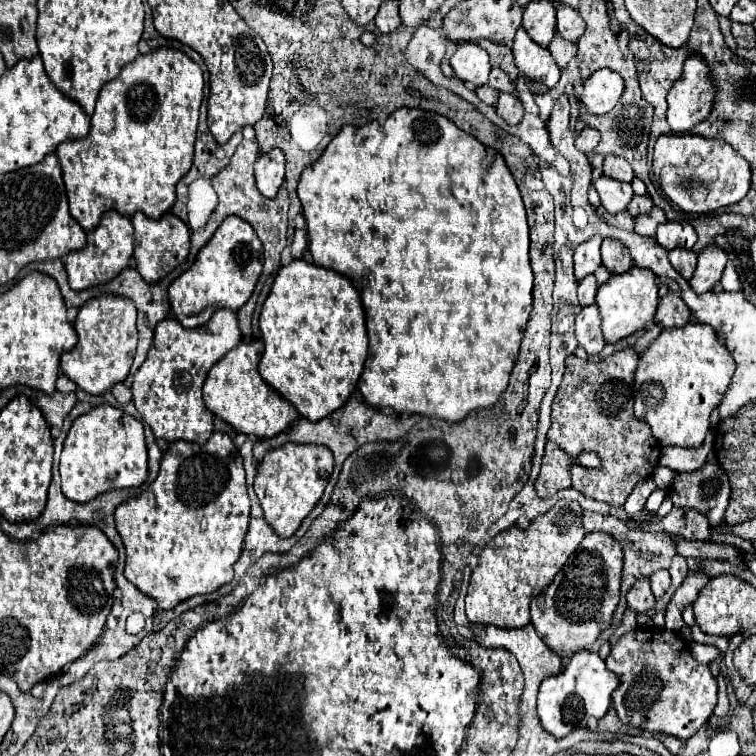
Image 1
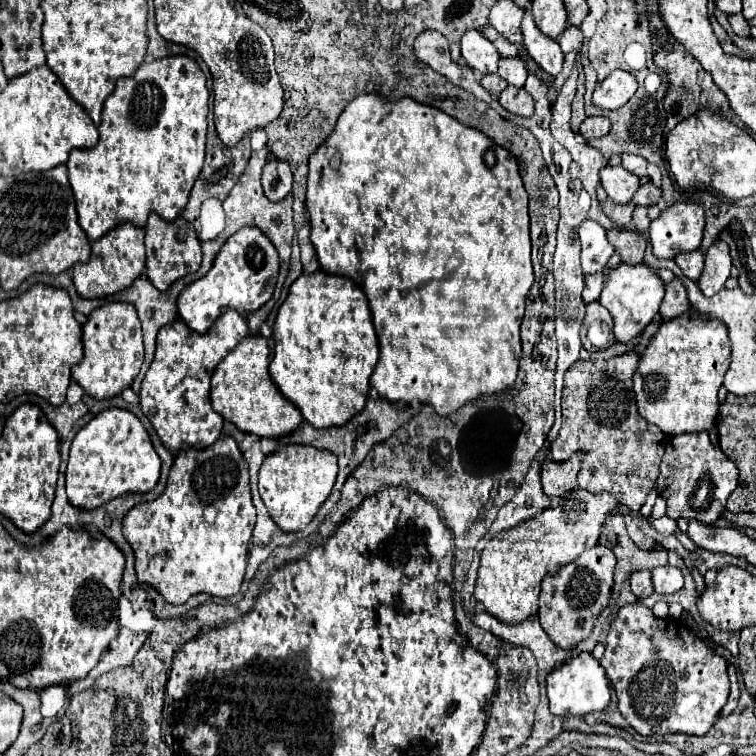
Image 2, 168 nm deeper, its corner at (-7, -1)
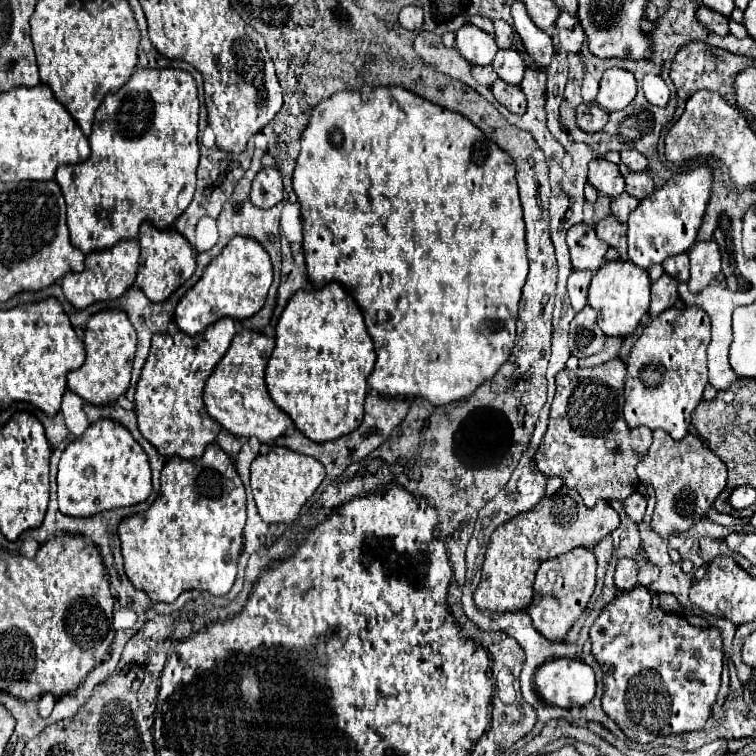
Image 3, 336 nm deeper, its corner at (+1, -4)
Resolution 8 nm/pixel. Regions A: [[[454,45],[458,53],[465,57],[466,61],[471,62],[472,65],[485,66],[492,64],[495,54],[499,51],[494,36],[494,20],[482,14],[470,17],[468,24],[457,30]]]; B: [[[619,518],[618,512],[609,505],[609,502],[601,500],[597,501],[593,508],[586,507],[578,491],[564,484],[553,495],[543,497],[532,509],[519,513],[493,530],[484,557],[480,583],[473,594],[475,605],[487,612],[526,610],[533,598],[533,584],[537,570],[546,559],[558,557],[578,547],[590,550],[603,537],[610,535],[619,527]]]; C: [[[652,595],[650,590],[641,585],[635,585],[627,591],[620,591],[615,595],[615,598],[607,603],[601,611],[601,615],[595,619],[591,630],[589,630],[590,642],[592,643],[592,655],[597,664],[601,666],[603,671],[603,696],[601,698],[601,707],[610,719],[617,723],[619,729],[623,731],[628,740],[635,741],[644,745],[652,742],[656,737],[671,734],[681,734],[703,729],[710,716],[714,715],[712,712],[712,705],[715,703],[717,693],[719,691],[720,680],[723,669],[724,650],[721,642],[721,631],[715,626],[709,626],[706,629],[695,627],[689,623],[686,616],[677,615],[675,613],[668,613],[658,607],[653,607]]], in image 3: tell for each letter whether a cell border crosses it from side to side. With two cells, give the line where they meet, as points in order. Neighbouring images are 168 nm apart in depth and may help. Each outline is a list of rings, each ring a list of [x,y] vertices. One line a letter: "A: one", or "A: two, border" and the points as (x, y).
A: two, border (468, 23), (471, 22), (486, 32), (493, 34)
B: one
C: one

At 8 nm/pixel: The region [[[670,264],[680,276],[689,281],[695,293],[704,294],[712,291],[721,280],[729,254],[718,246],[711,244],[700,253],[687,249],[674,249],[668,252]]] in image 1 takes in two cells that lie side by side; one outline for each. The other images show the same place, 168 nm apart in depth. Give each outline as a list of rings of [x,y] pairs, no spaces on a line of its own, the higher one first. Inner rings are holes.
[[[713,243],[697,253],[697,259],[695,272],[689,283],[695,293],[704,294],[716,287],[730,258],[725,249]]]
[[[674,249],[668,252],[670,264],[675,271],[680,273],[680,276],[690,282],[692,279],[696,266],[697,254],[687,249]]]

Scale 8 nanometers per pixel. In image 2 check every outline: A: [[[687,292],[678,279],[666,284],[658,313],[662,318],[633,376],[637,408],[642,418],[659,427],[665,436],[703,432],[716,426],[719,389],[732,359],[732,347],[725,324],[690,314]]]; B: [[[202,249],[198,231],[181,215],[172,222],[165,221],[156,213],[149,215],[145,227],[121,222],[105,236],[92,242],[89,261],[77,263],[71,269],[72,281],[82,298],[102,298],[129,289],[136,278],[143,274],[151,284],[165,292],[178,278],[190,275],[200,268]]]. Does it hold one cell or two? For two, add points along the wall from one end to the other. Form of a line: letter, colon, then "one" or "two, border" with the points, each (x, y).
A: two, border (689, 314), (684, 313), (662, 321)
B: two, border (144, 227), (143, 244), (145, 248), (144, 264), (146, 267)

